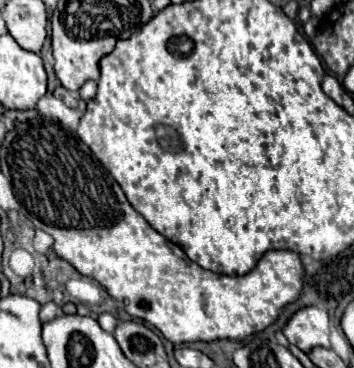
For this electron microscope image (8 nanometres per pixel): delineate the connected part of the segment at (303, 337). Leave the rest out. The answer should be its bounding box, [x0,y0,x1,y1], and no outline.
[282,306,330,352]

